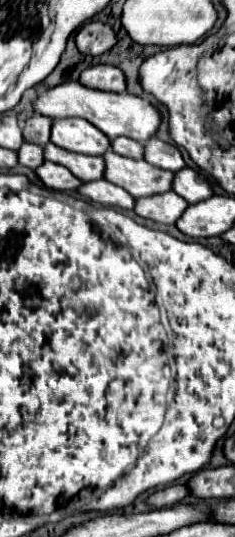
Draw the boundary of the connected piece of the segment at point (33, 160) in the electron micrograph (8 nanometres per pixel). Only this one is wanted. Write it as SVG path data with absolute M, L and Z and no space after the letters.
M23 143L17 153L19 153L19 163L29 167L29 169L37 169L37 167L41 167L45 163L45 155L43 155L43 147L41 145Z

